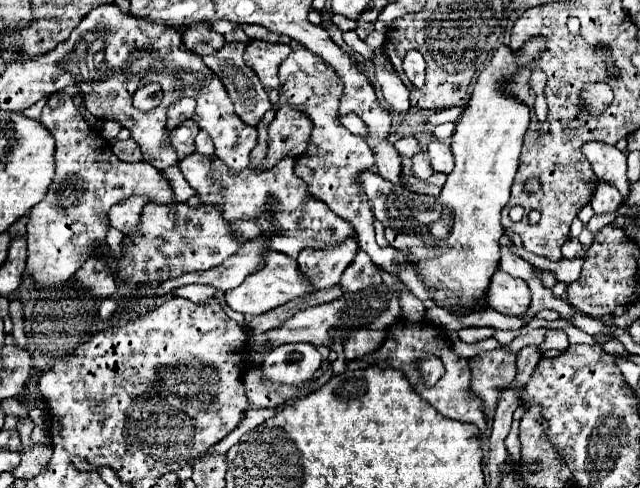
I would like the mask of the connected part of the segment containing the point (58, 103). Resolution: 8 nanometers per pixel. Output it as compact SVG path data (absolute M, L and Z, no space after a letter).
M52 95L42 109L40 123L56 139L56 173L46 197L30 209L30 221L26 225L26 269L36 289L52 289L72 277L72 273L104 245L110 229L108 211L112 205L134 195L148 197L148 201L156 205L174 207L178 203L174 201L172 185L156 167L150 163L126 163L114 157L110 143L84 121L70 95Z

